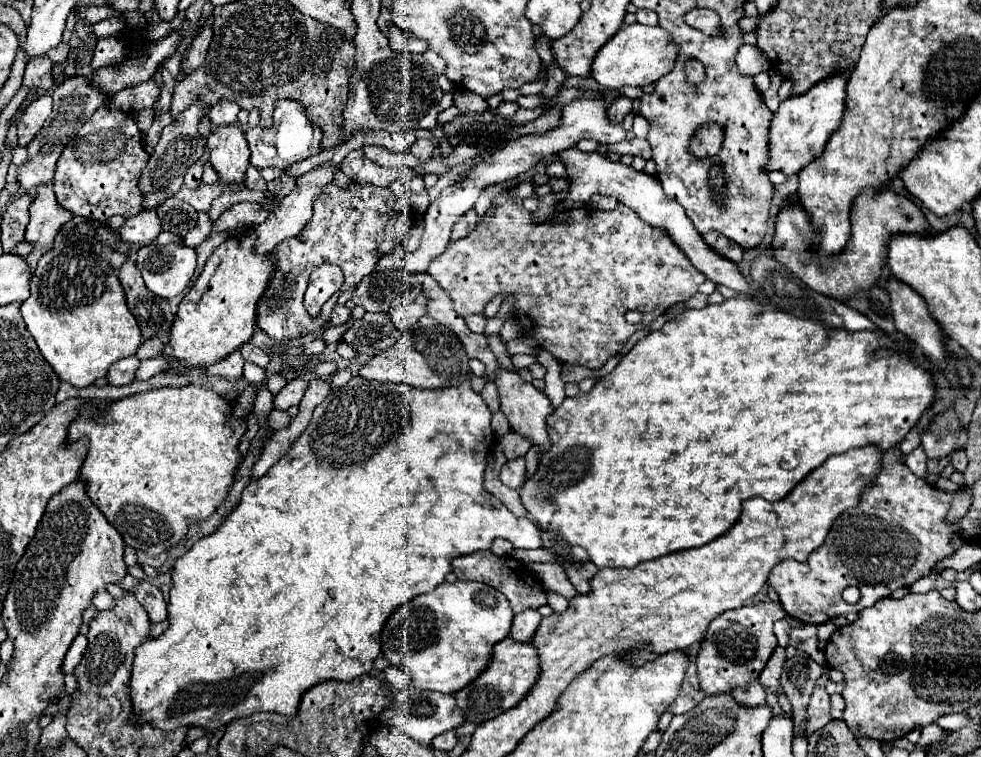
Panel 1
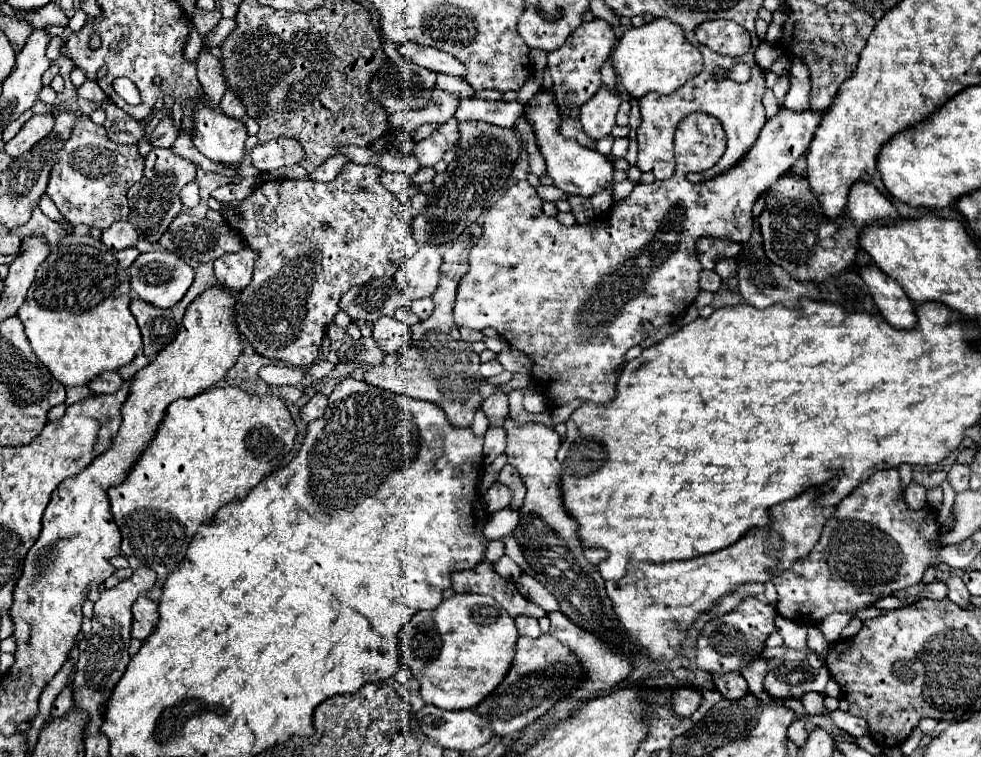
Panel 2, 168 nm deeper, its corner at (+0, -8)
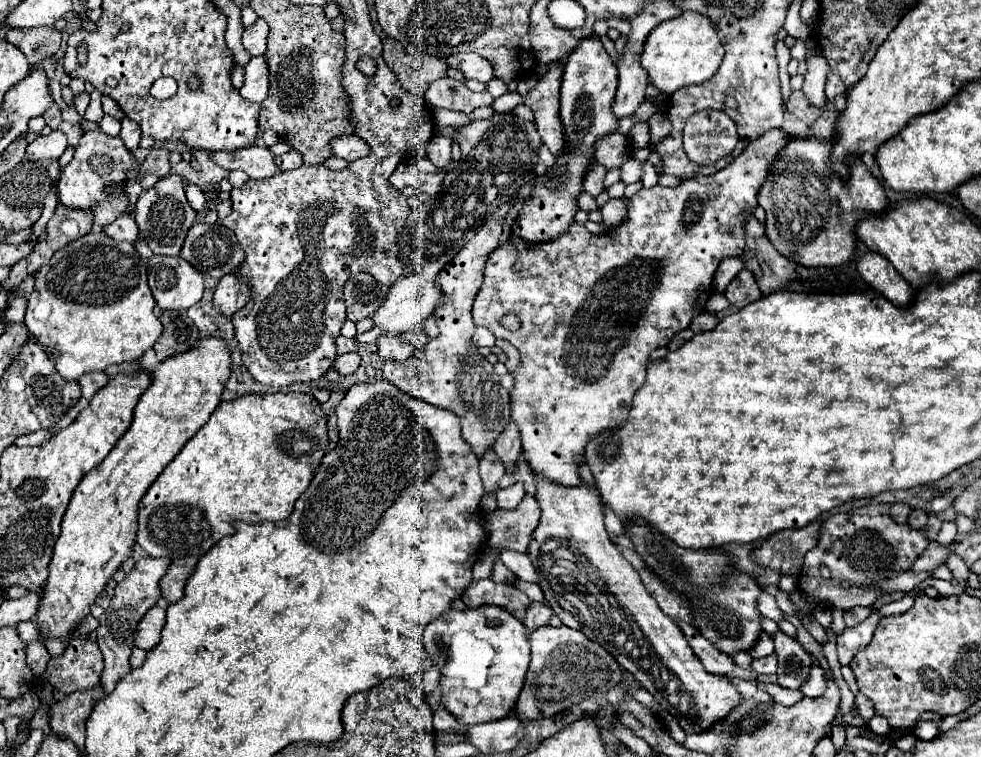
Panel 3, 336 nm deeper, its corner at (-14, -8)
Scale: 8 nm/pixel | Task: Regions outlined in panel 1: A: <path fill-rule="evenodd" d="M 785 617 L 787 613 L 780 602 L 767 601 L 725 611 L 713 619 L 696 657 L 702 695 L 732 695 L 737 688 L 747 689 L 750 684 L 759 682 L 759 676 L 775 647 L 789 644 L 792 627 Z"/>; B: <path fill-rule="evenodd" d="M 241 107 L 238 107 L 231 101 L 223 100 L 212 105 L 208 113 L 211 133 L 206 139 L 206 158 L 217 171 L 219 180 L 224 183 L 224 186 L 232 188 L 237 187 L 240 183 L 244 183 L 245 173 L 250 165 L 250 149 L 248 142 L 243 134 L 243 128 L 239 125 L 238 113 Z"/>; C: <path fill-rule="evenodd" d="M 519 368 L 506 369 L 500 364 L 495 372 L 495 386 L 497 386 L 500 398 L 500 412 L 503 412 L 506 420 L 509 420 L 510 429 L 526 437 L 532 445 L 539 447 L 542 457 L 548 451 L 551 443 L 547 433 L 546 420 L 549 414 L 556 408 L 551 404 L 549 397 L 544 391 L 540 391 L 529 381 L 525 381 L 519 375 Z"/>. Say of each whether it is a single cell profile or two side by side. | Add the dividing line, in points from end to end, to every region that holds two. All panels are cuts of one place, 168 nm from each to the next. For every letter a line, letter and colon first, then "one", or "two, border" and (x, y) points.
A: two, border (784, 618), (780, 618), (773, 625), (773, 632), (778, 645)
B: two, border (238, 124), (219, 125), (211, 130)
C: one

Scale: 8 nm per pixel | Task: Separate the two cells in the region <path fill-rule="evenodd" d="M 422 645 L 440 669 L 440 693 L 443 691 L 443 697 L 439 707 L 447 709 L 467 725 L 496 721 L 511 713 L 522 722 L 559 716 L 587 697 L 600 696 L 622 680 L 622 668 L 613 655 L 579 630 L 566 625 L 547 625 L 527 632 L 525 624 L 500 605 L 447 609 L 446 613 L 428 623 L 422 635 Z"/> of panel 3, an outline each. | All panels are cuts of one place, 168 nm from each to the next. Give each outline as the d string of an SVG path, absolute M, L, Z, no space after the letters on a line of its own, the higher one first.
M485 604L480 605L480 607L466 608L463 610L451 607L450 609L447 609L446 613L442 613L440 617L436 617L431 623L428 623L427 628L424 629L422 635L422 645L425 652L427 652L428 657L431 658L431 660L434 660L435 666L440 669L440 693L443 691L443 697L441 697L441 703L438 703L439 707L447 709L452 715L458 717L459 721L462 721L467 725L490 720L496 721L496 719L503 719L513 713L524 681L526 681L526 674L530 664L530 644L528 643L528 632L525 624L512 615L510 610L503 606L493 604Z
M551 625L528 632L530 664L512 715L520 721L559 716L590 696L600 696L622 680L622 668L613 655L596 641L566 625Z

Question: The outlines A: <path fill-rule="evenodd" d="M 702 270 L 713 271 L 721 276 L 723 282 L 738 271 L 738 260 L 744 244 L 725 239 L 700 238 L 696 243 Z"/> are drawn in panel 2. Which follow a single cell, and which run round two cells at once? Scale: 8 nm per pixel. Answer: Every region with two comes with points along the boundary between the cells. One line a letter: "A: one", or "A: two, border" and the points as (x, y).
A: two, border (736, 259), (731, 257), (722, 258), (714, 266), (715, 269)

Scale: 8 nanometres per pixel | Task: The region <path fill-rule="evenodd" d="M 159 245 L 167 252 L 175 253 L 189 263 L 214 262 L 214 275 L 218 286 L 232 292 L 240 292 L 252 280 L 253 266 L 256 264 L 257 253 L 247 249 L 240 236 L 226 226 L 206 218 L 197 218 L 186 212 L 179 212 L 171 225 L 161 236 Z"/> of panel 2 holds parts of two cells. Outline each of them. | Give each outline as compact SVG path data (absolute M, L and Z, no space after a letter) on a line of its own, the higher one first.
M179 212L178 217L173 219L171 225L161 236L159 245L167 252L175 253L189 263L197 261L197 263L215 262L219 257L230 253L238 253L246 248L240 236L226 226L220 225L206 218L197 218L186 212Z
M247 248L219 257L214 262L214 275L218 286L232 292L243 291L252 280L256 260L257 253Z

